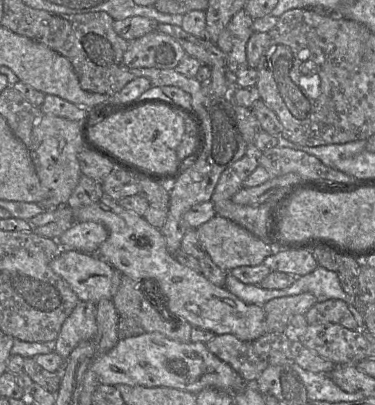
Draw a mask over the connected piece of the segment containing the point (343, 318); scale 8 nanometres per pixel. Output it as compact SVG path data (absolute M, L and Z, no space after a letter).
M328 299L323 302L316 302L304 316L310 325L333 323L351 330L358 328L348 304L340 299Z

